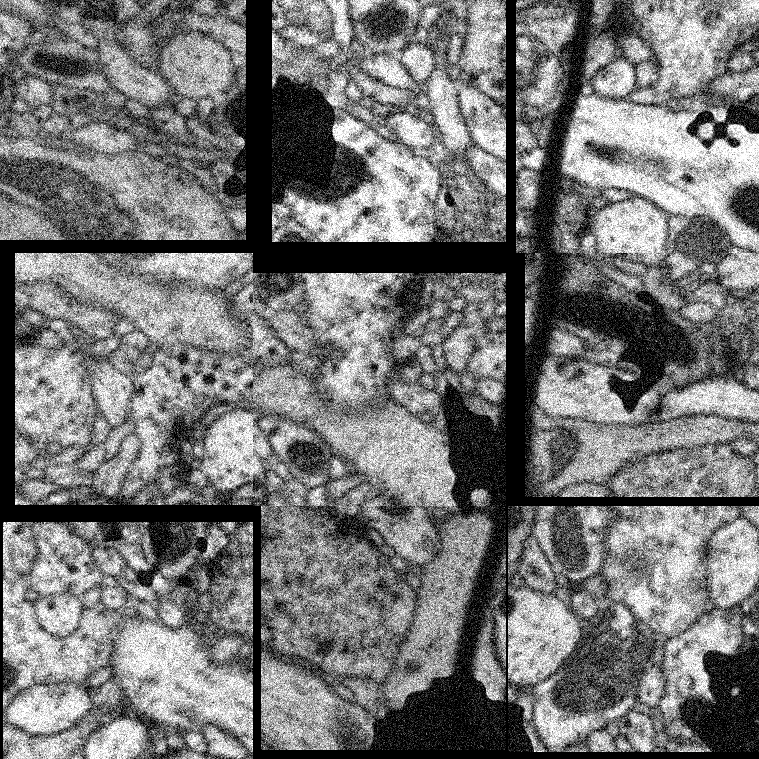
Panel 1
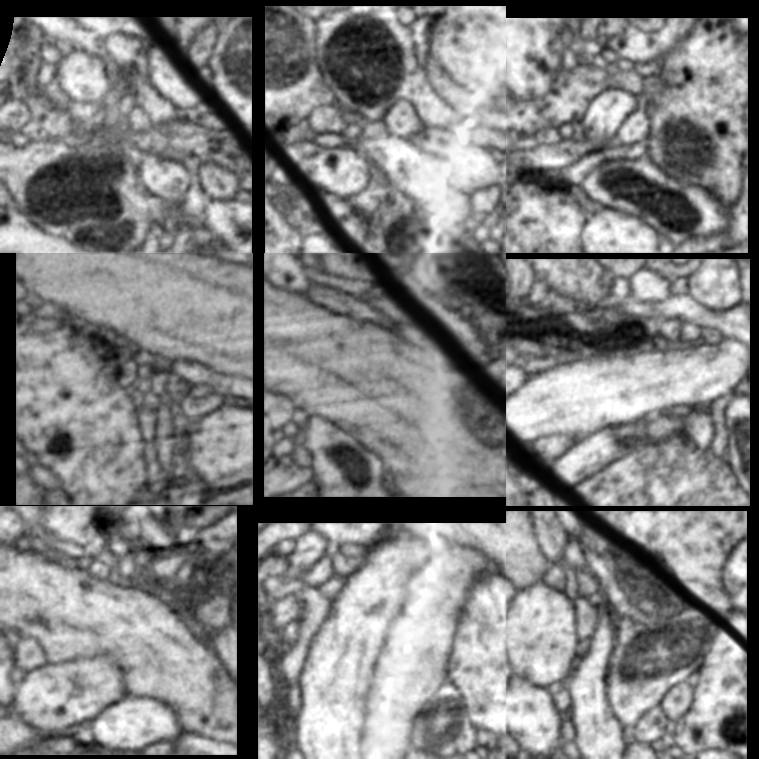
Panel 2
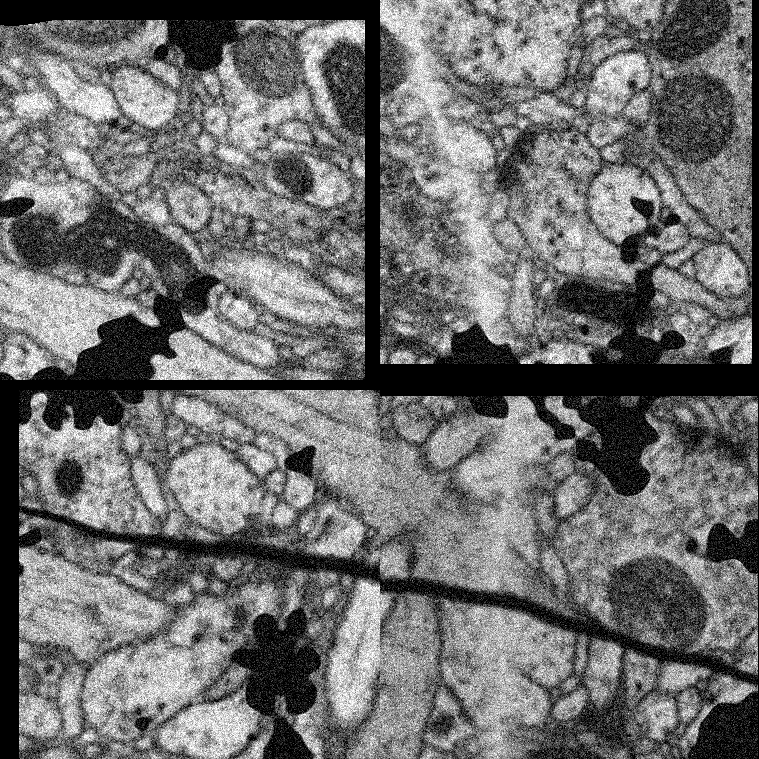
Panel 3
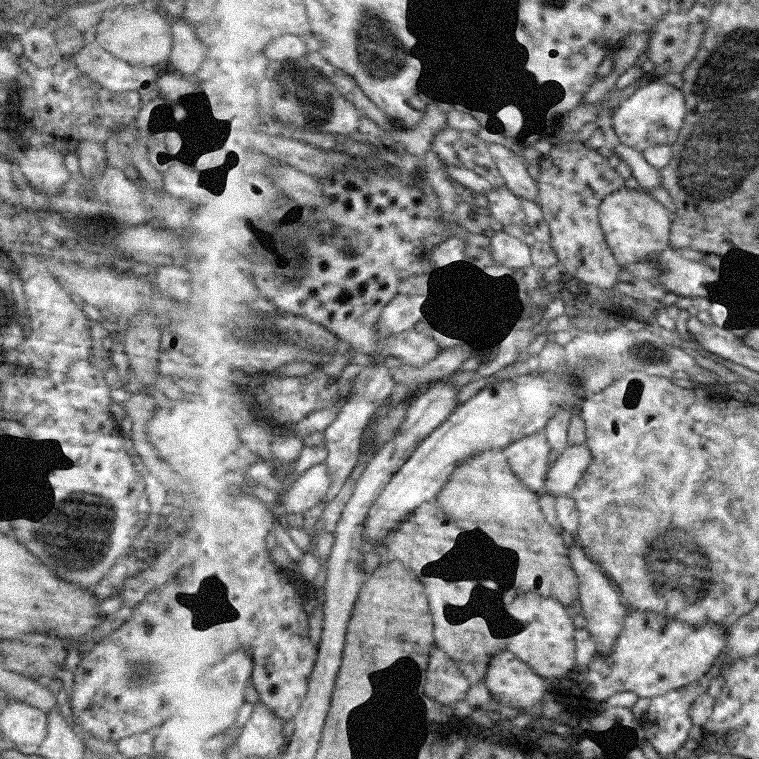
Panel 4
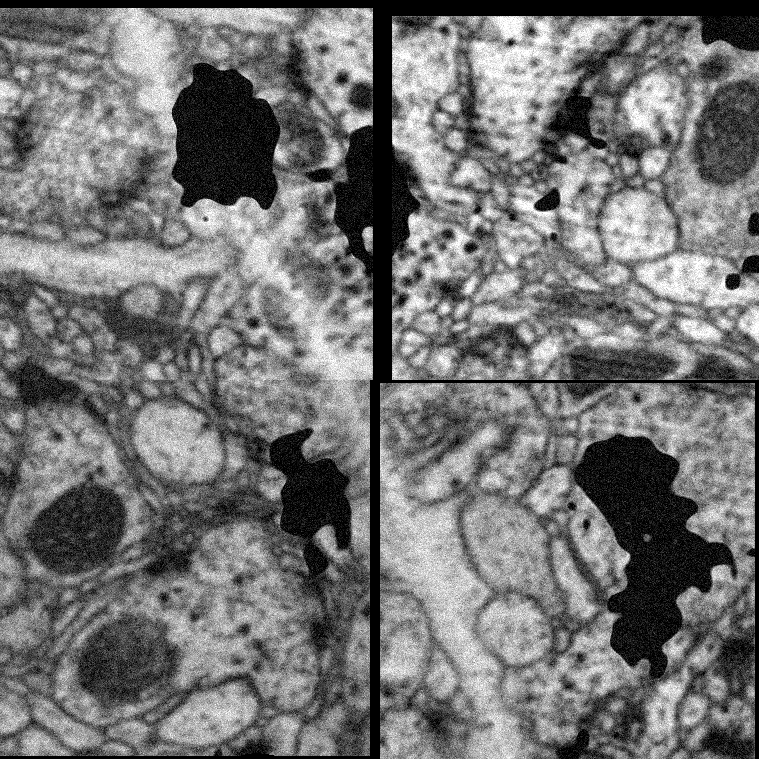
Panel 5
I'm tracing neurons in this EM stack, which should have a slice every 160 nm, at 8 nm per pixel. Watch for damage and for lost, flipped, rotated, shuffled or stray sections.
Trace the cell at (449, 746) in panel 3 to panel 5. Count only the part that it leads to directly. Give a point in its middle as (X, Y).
(443, 681)

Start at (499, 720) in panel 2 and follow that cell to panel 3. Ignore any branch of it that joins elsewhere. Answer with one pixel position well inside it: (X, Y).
(483, 623)

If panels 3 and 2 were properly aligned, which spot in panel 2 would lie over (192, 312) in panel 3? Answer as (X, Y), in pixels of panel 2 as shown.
(236, 261)

